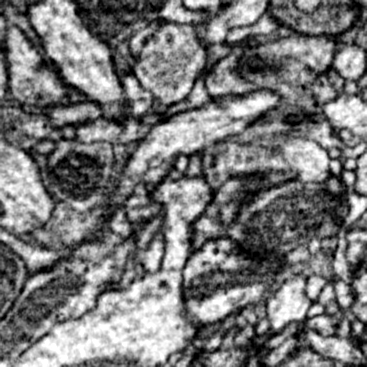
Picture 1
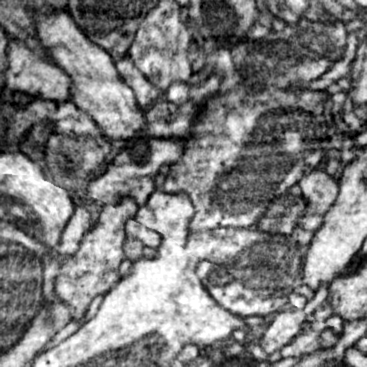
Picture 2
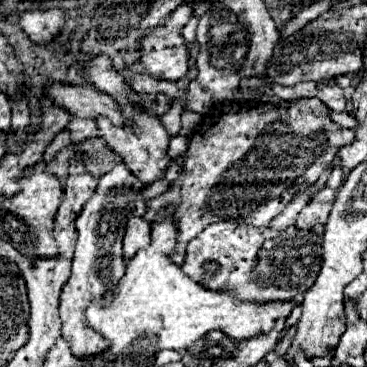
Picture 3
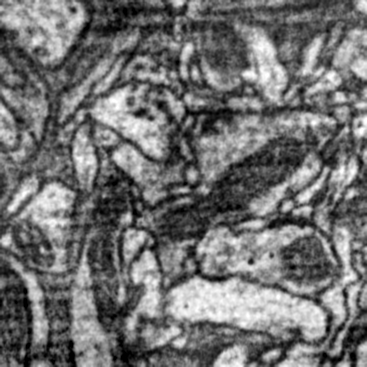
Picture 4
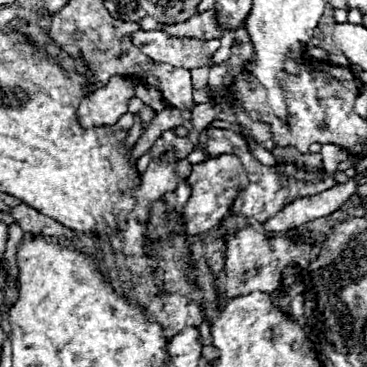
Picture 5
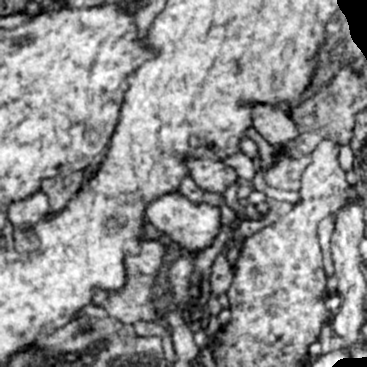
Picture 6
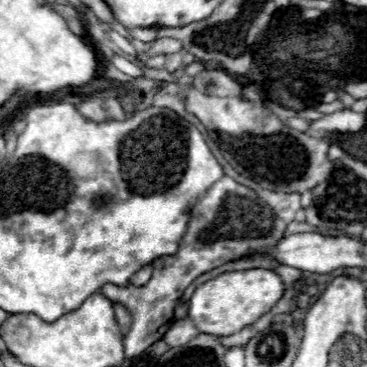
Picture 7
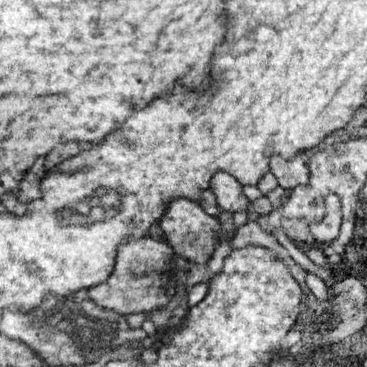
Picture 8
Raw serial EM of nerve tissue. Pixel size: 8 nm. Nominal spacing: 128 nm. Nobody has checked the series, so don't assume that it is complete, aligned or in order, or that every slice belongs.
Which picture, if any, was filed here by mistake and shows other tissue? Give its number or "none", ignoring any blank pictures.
7

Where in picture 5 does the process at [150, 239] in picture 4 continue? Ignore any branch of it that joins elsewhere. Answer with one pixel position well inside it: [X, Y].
[298, 211]

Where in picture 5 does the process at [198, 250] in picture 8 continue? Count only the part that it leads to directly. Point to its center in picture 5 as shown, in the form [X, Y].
[213, 180]

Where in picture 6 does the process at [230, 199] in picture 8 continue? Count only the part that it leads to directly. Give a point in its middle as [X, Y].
[214, 175]

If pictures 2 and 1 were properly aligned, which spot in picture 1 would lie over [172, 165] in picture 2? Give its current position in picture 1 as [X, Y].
[181, 161]

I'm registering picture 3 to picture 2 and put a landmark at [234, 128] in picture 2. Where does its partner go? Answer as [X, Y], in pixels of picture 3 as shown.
[248, 126]

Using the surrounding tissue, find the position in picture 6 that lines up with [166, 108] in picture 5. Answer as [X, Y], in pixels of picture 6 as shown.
[259, 165]

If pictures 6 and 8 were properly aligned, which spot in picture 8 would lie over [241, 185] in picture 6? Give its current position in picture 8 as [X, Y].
[240, 200]

